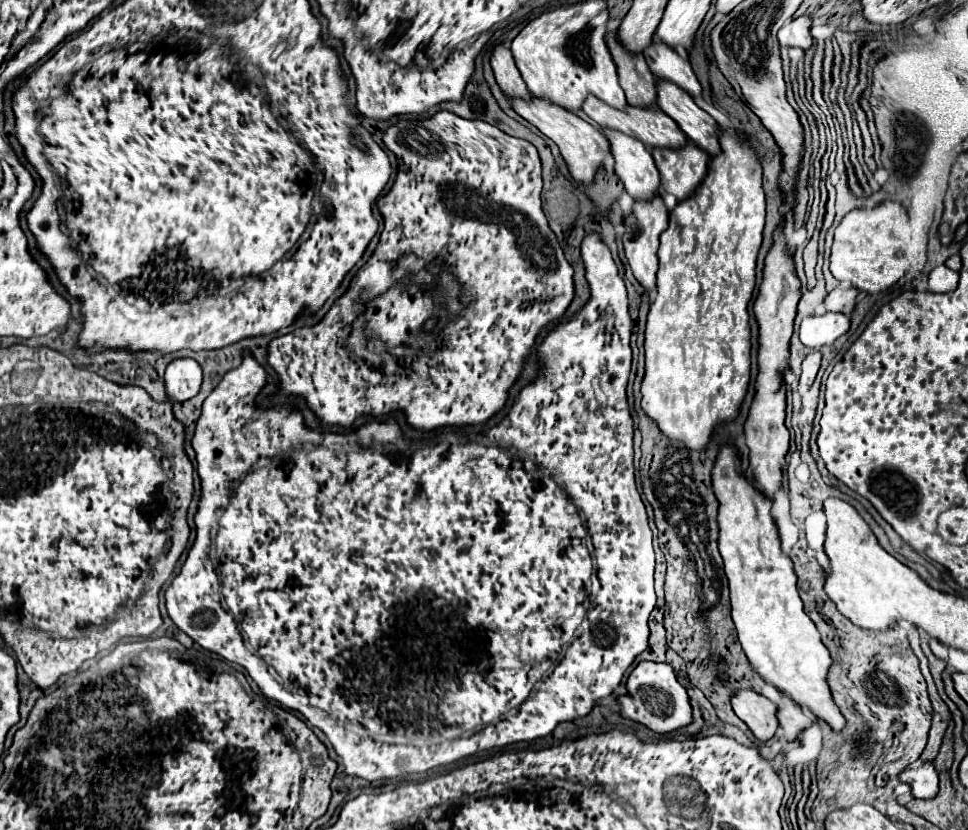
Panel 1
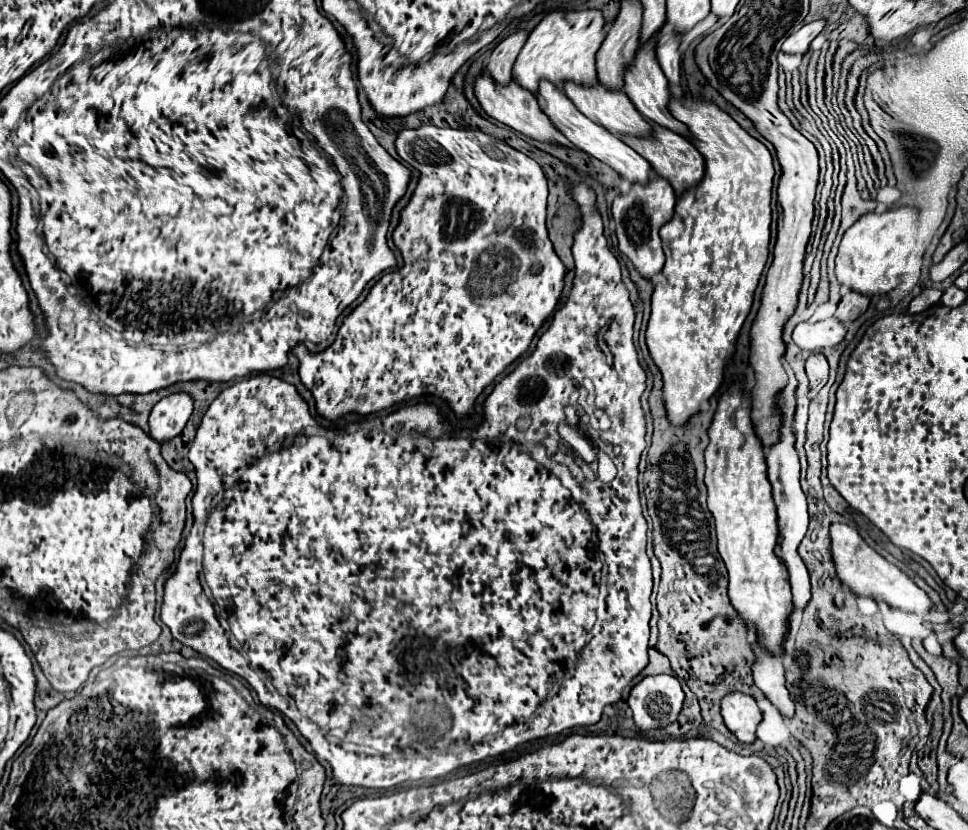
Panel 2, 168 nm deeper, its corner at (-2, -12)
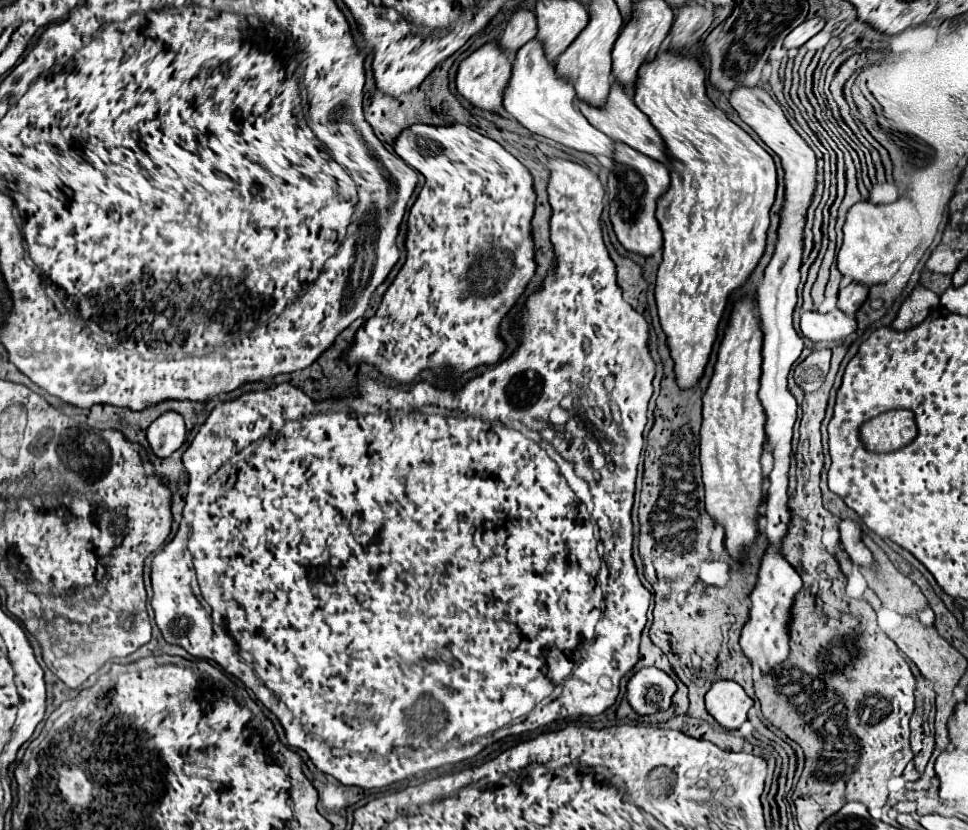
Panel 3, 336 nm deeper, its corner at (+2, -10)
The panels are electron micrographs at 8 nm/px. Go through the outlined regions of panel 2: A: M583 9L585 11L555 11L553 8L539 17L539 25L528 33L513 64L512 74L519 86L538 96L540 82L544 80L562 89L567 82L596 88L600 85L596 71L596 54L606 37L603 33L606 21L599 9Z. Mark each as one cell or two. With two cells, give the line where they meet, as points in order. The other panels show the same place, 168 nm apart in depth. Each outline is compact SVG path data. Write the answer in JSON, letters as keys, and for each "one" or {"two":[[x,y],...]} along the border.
{"A":"one"}

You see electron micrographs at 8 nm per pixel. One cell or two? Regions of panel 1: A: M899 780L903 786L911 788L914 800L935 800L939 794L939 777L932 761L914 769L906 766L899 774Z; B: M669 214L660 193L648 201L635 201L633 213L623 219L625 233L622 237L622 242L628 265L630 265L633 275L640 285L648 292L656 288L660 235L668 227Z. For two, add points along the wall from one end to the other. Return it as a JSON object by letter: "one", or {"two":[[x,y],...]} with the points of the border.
{"A":"one","B":"one"}

